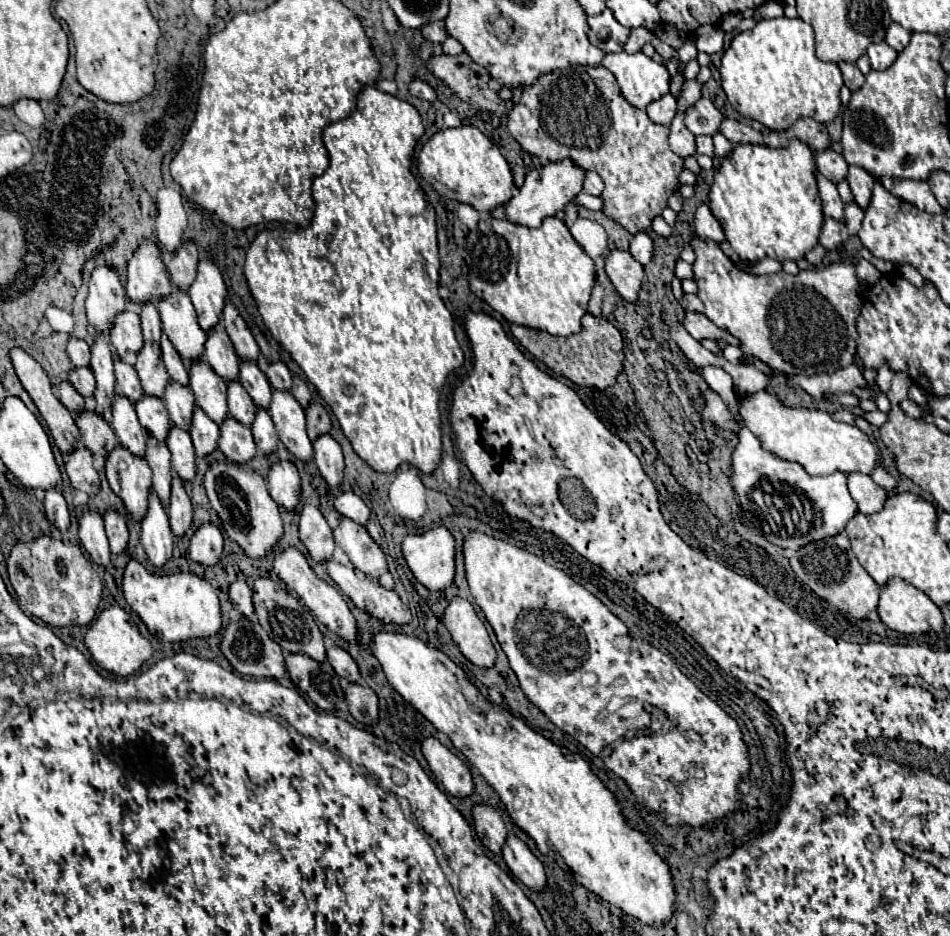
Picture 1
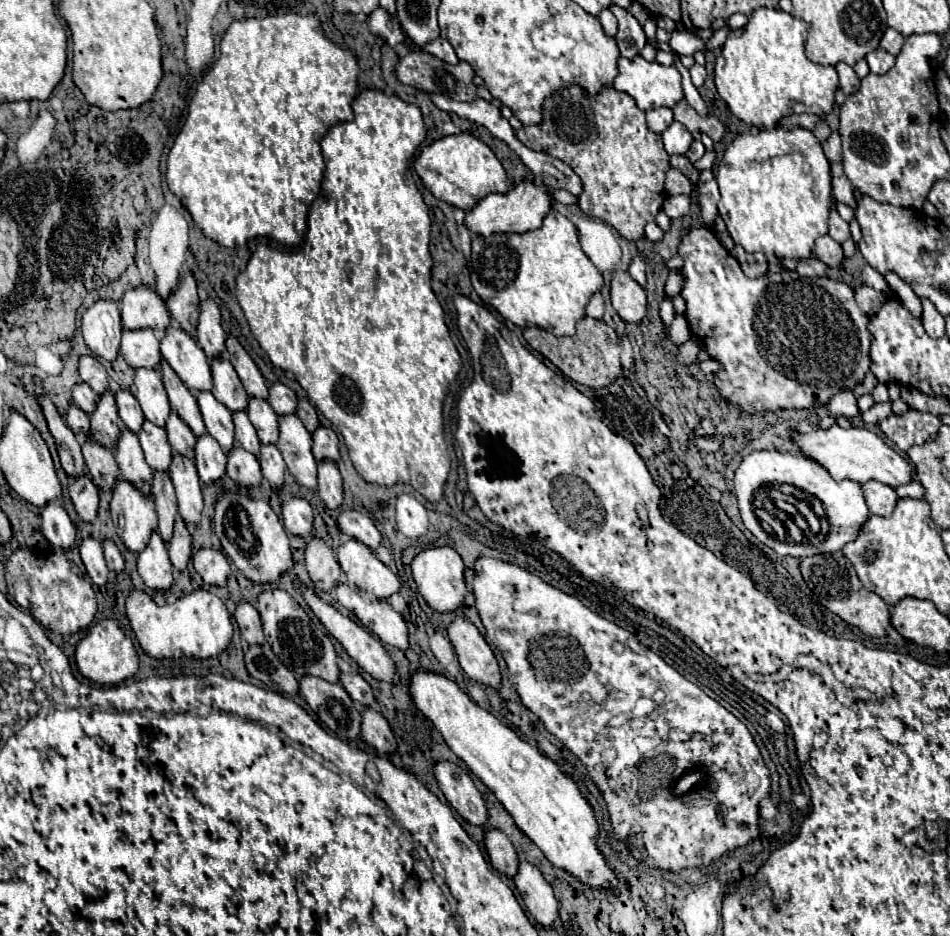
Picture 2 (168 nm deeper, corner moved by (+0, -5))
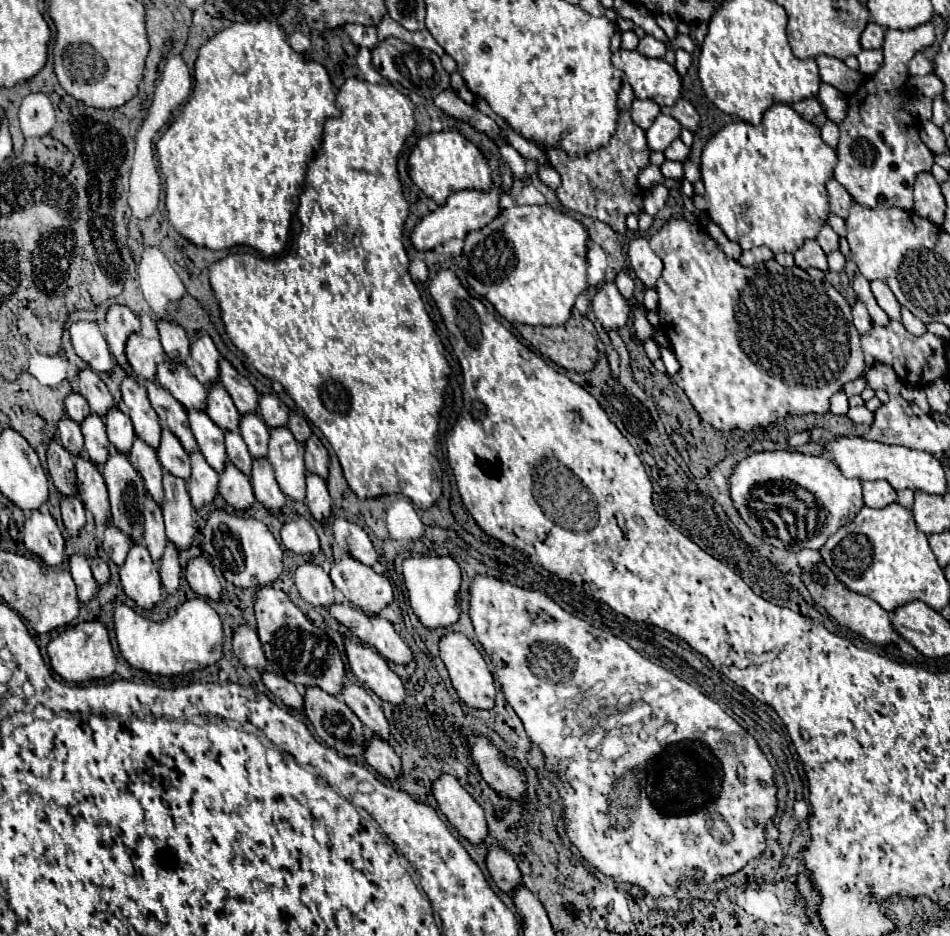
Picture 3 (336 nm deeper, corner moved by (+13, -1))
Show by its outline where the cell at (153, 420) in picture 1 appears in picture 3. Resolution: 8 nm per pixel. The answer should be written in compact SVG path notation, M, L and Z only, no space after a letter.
M136 436L128 456L130 456L132 466L144 478L148 494L160 504L162 498L164 498L164 490L162 490L162 464L160 464L160 460L156 456L156 450L152 446L144 444L144 440L140 440Z

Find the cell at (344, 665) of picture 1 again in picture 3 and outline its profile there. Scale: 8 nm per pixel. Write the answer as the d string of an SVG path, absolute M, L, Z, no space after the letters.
M346 682L340 696L346 702L346 706L360 718L360 722L366 726L366 730L370 734L376 734L376 736L380 736L384 740L390 738L388 722L386 722L386 718L382 714L382 708L366 694L366 690L362 686Z

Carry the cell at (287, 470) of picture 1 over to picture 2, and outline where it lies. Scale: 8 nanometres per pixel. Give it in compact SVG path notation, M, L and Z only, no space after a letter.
M289 498L283 502L283 526L289 534L307 538L313 530L313 508L303 498Z

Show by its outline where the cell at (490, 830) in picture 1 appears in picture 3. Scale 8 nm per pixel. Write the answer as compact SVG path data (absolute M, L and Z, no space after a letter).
M488 846L486 866L488 866L488 872L490 872L494 884L502 892L510 892L514 886L518 886L522 882L520 870L518 870L514 858L502 846Z

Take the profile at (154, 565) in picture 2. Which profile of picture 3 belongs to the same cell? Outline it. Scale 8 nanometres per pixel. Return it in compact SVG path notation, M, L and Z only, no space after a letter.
M142 544L130 548L126 562L120 566L120 580L126 596L130 596L140 608L152 608L162 600L158 566Z

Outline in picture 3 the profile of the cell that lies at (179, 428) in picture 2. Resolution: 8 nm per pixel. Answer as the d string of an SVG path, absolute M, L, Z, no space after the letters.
M162 428L162 438L160 438L160 446L158 446L156 454L166 472L170 472L172 476L184 478L184 480L190 478L188 452L184 452L180 440L176 440L176 436L172 436L172 432L168 432L168 428Z

